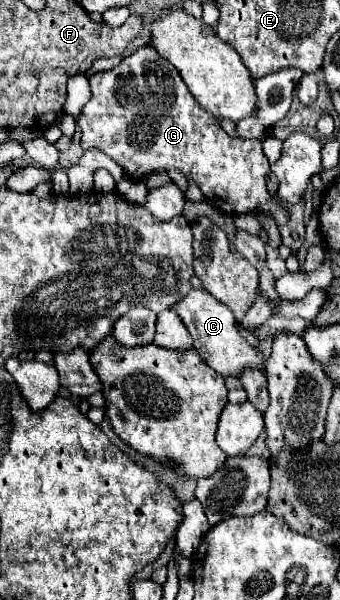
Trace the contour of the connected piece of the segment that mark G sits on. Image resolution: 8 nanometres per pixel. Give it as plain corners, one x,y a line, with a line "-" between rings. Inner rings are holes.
150,45
140,47
140,49
134,51
132,55
124,57
124,61
122,61
118,67
90,75
90,87
92,87
92,99
84,105
84,109
82,109
80,117
78,117
78,125
80,125
80,129
82,129
82,149
100,149
100,151
106,153
108,157
112,157
112,159
124,169
124,173
126,173
128,177
132,177
132,179
142,179
142,177
146,177
146,175
150,175
150,173
168,171
168,169
172,169
172,167
174,167
174,169
180,169
186,177
192,177
192,179
196,181
196,185
200,187
200,191
204,193
204,197
206,197
216,209
220,209
222,213
226,213
226,215
268,213
270,217
278,219
278,221
276,221
278,227
284,227
284,225
288,223
288,219
290,219
290,207
284,205
284,203
280,203
280,201
268,191
268,187
266,187
266,175
268,175
270,169
268,169
268,159
266,159
266,155
262,153
262,141
260,141
260,139
234,139
234,137
230,137
230,135
218,125
220,119
216,119
216,115
208,115
208,111
204,111
204,109
196,103
196,99
192,99
192,93
188,91
184,79
180,79
180,73
176,71
176,67
172,67
172,63
168,63
166,59
162,59
162,57
156,53
154,47
150,47

